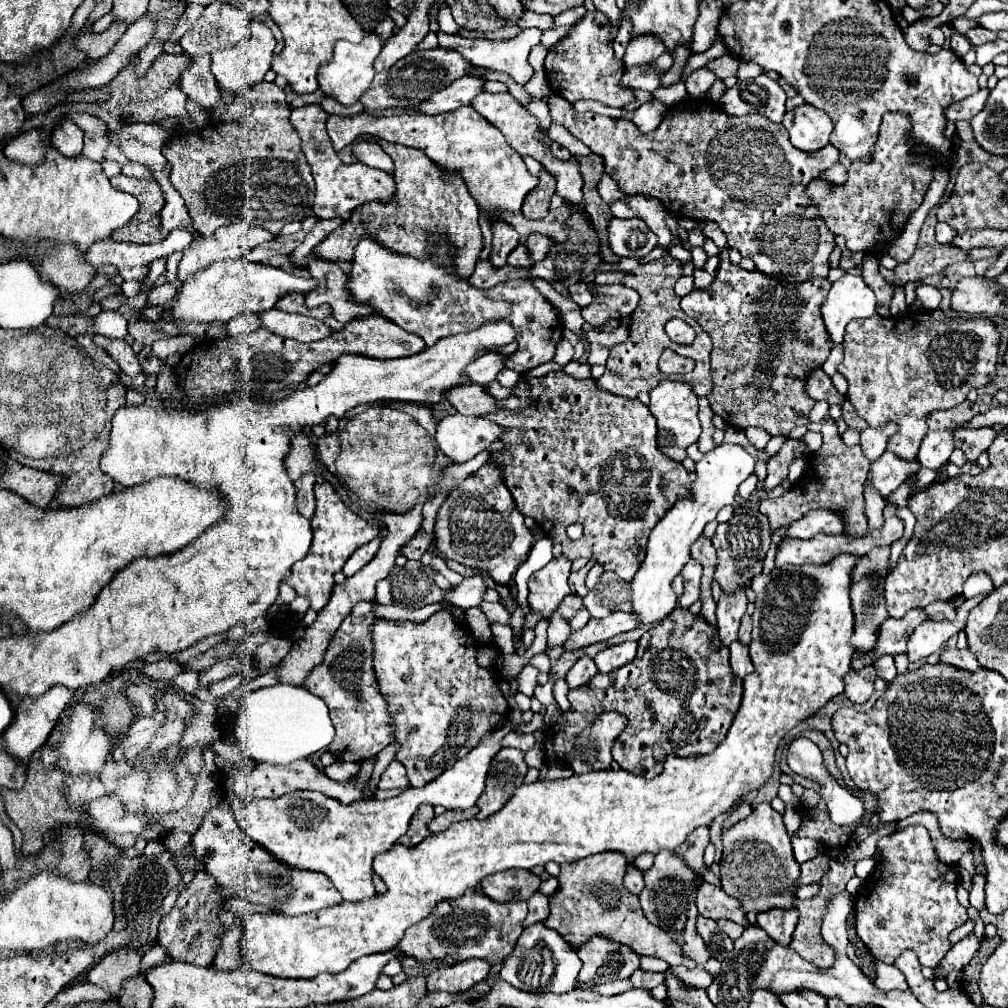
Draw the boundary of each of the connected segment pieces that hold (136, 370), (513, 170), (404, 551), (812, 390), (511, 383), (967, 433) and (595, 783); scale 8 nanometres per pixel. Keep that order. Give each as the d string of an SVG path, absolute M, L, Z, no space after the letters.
M94 334L92 340L98 346L102 346L120 364L120 368L122 368L124 374L128 374L128 376L134 378L134 376L138 376L142 372L140 362L138 362L134 350L130 348L130 344L126 340L112 340L112 338L106 338L106 336L100 336L100 334Z
M470 106L456 108L456 112L446 112L440 116L392 116L392 118L372 118L372 116L336 116L332 114L326 124L328 136L336 152L344 146L356 142L358 136L368 134L378 140L404 144L422 150L438 168L444 172L458 172L472 198L476 200L480 214L484 214L490 224L504 220L502 212L518 214L520 206L530 190L536 188L538 178L534 178L522 156L508 146L502 132L492 126L484 116L480 116Z
M418 530L414 534L414 538L400 548L400 554L406 556L406 558L412 558L412 560L420 560L420 556L430 548L428 544L432 544L432 540L434 540L432 534L424 532L424 530Z
M814 368L806 378L806 394L814 400L826 400L828 404L844 402L844 396L834 388L830 376L822 372L822 368Z
M504 368L504 370L498 372L496 380L498 380L502 386L506 386L506 388L514 388L516 382L520 380L520 374L518 374L518 372L512 372L512 370L508 370L508 368Z
M960 428L954 432L954 446L964 452L968 462L976 464L978 456L988 450L988 446L994 442L994 438L996 438L994 428L978 428L978 430Z
M840 554L836 556L836 560L832 560L832 564L824 564L824 566L814 566L814 564L806 564L806 566L786 566L782 570L774 568L770 574L760 574L752 580L752 590L756 592L756 610L752 614L752 622L754 622L754 630L752 630L752 642L750 642L750 660L754 664L754 674L752 678L744 678L744 696L742 696L742 704L740 704L740 710L736 712L736 718L732 720L732 726L724 738L724 742L718 744L718 748L710 754L704 754L704 756L688 756L688 758L678 758L678 756L668 756L666 762L664 762L664 770L660 776L652 778L652 780L646 780L642 776L636 776L636 774L630 774L626 770L600 770L600 772L588 772L588 774L574 774L570 778L562 778L562 780L538 780L534 784L522 784L514 790L512 798L492 816L484 818L484 820L468 820L468 822L456 822L452 824L448 830L440 832L440 834L432 834L428 836L426 840L422 840L418 846L412 846L412 848L404 848L402 844L400 846L394 846L390 852L384 852L384 854L378 854L374 858L374 872L384 880L386 884L386 892L380 894L380 896L374 896L370 900L362 900L362 902L340 902L336 906L330 906L330 908L322 908L318 912L310 912L310 914L302 914L302 916L284 916L284 914L250 914L250 916L244 916L242 920L242 936L240 936L240 960L244 966L256 970L256 972L262 972L262 974L268 974L268 976L276 976L276 978L314 978L316 974L320 972L328 972L328 974L338 974L342 970L346 970L352 962L356 962L358 958L362 956L368 956L368 954L378 954L378 952L388 952L392 948L396 948L396 944L400 942L400 936L404 936L404 932L418 924L424 916L428 916L428 912L434 908L436 902L440 900L448 900L448 898L456 898L456 896L462 896L466 888L478 888L480 886L480 880L488 874L494 874L494 872L504 872L504 870L510 870L510 868L524 868L524 870L530 870L532 866L538 866L538 864L546 864L546 862L558 862L558 864L564 864L564 862L578 862L586 856L592 856L592 854L598 854L598 852L620 852L626 856L626 862L628 866L634 866L634 860L644 854L644 852L650 852L650 854L656 854L658 850L662 848L678 848L686 836L698 828L698 826L710 826L712 820L718 816L718 814L724 814L724 812L730 812L734 808L734 804L738 804L746 794L750 794L752 790L758 790L762 788L768 778L772 776L772 770L774 770L774 754L778 750L778 744L780 740L786 736L788 730L792 730L794 726L798 726L800 722L804 722L808 716L816 714L828 700L832 700L834 696L842 694L844 690L844 682L842 682L842 676L850 670L850 658L852 658L852 648L848 648L848 640L852 636L852 606L850 606L850 596L848 596L848 584L852 582L850 580L850 572L854 568L854 564L858 562L858 556L848 556L848 554Z

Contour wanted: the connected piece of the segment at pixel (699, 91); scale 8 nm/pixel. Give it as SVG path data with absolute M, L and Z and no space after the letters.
M698 68L688 76L686 90L692 98L706 98L706 92L710 90L710 86L716 80L718 80L718 76L714 72L710 72L708 68Z

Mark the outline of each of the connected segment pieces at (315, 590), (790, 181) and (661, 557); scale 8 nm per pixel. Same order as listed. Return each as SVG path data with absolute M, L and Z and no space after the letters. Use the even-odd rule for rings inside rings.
M320 482L316 484L316 512L312 516L312 530L314 530L314 540L312 546L306 554L306 558L298 560L292 566L292 574L288 578L288 584L300 594L306 596L312 604L312 608L318 612L322 610L332 594L334 588L334 574L342 570L350 554L360 548L362 544L370 542L372 538L378 536L378 526L366 522L362 516L354 514L336 494L330 482Z
M552 94L548 98L548 108L550 108L550 116L556 124L562 124L566 126L572 136L576 136L580 142L584 142L594 154L600 154L606 162L606 174L610 178L614 178L618 182L618 186L626 192L626 194L650 194L652 198L660 200L662 206L672 212L674 216L682 216L682 218L692 218L692 220L698 220L698 222L716 222L720 226L720 230L726 234L728 238L728 246L730 248L736 248L742 256L748 256L754 260L756 264L756 270L758 272L764 272L766 276L790 276L792 282L804 282L804 280L812 280L812 278L826 278L828 276L828 256L830 252L834 250L834 234L828 230L828 226L824 224L824 220L820 218L818 214L818 208L816 204L812 202L812 198L806 194L806 186L820 178L822 172L826 172L832 164L838 162L840 158L840 152L834 148L834 146L826 146L818 152L800 152L798 148L792 148L790 140L788 140L788 132L784 132L784 126L782 124L772 124L766 116L760 116L760 114L750 114L750 116L728 116L726 112L720 112L720 108L716 108L712 102L708 100L692 100L692 106L702 106L702 108L682 108L682 106L670 106L664 120L660 122L660 126L648 134L642 134L638 132L638 128L626 120L626 118L608 118L608 116L602 116L602 114L596 114L596 112L576 112L572 108L572 104L568 100L562 100L560 96Z
M720 444L712 452L704 454L700 462L696 462L698 478L692 488L692 498L680 498L652 528L646 544L646 558L630 582L632 614L638 618L640 624L660 622L678 606L678 596L672 588L672 580L690 560L690 546L700 538L704 526L716 520L716 514L726 504L736 502L738 486L754 474L754 464L756 460L742 446L736 444Z

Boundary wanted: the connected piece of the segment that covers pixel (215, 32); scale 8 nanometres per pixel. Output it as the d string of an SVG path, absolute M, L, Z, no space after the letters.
M212 2L198 22L180 38L180 46L192 58L214 54L220 48L228 48L242 38L248 38L248 24L250 16L242 10L226 2Z

